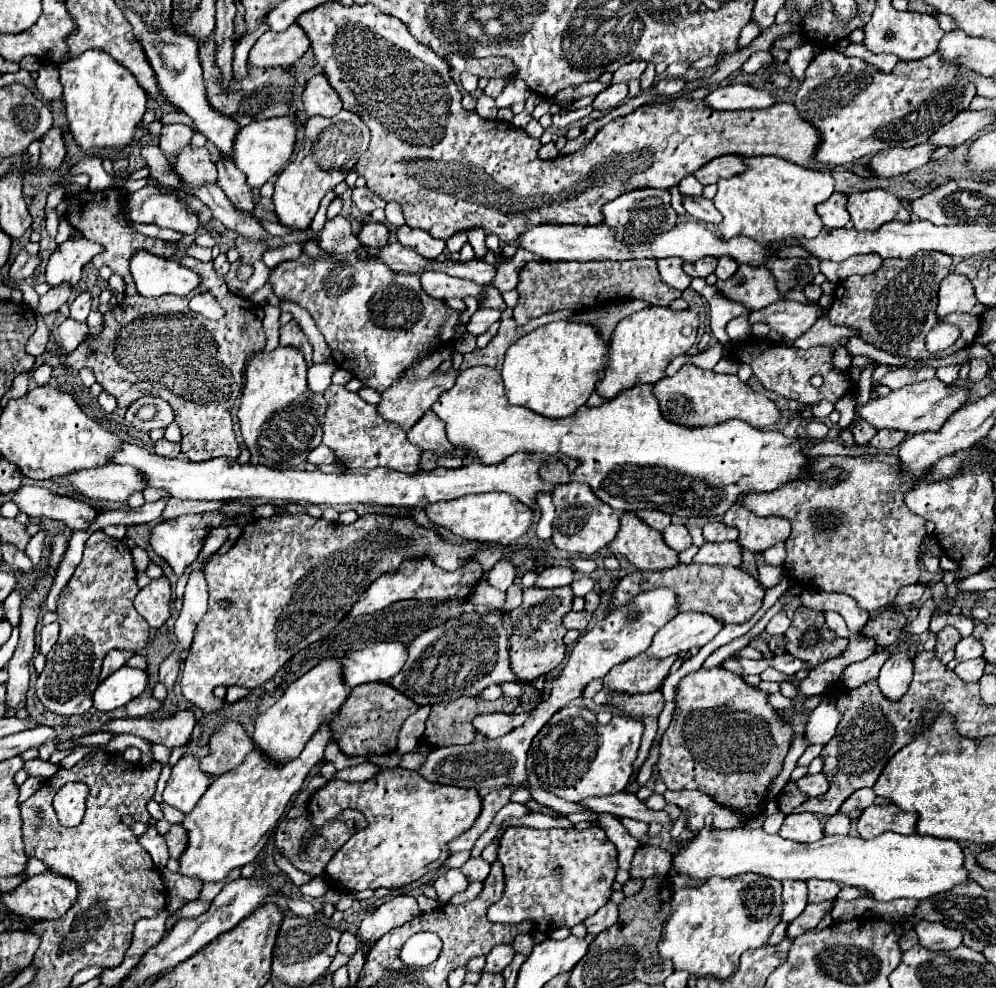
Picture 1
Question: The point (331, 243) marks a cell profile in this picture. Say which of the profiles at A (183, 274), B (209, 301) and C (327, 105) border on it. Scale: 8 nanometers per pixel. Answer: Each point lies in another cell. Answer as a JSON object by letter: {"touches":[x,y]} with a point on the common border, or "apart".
{"A":"apart","B":"apart","C":"apart"}

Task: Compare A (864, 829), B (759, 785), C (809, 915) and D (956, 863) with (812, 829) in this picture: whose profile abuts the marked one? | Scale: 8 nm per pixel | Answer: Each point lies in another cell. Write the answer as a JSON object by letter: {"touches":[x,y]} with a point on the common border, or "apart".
{"A":"apart","B":"apart","C":"apart","D":{"touches":[798,841]}}

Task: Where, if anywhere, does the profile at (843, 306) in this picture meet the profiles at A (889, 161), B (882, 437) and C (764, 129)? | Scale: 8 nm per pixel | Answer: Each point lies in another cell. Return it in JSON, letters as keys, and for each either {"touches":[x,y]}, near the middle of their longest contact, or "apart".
{"A":"apart","B":"apart","C":"apart"}

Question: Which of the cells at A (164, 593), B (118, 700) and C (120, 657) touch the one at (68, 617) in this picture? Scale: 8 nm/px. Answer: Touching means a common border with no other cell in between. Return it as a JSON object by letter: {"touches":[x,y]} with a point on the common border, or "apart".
{"A":{"touches":[138,612]},"B":{"touches":[93,692]},"C":{"touches":[106,655]}}

